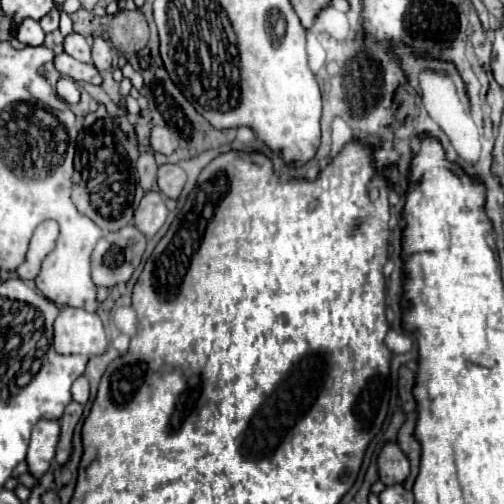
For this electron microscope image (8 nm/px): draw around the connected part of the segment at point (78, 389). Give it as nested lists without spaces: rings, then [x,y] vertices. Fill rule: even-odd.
[[[80,376],[74,384],[72,384],[72,398],[80,404],[86,404],[88,398],[90,398],[90,392],[88,392],[88,378],[86,376]]]

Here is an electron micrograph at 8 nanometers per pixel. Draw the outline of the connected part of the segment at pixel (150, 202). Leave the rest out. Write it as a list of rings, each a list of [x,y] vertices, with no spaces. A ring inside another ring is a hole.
[[[148,192],[142,200],[140,206],[134,214],[134,226],[150,240],[166,222],[168,208],[162,200],[160,192]]]

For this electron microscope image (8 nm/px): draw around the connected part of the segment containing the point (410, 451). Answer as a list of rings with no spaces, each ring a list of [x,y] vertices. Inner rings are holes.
[[[406,420],[398,432],[398,446],[404,450],[406,458],[410,460],[410,476],[404,482],[404,488],[410,490],[414,484],[414,478],[418,474],[418,462],[420,462],[420,444],[414,438],[414,420]]]

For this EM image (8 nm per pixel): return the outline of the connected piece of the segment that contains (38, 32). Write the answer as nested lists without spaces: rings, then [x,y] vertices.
[[[24,20],[22,26],[18,28],[16,40],[26,44],[26,46],[42,46],[44,44],[44,30],[40,28],[40,24],[36,20]]]

